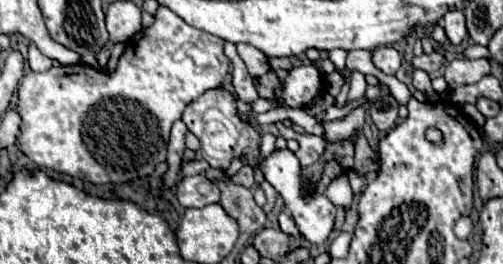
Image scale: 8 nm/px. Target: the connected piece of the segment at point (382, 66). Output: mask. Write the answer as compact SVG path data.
M377 47L371 55L375 67L387 75L395 75L397 69L401 67L401 57L393 47Z

